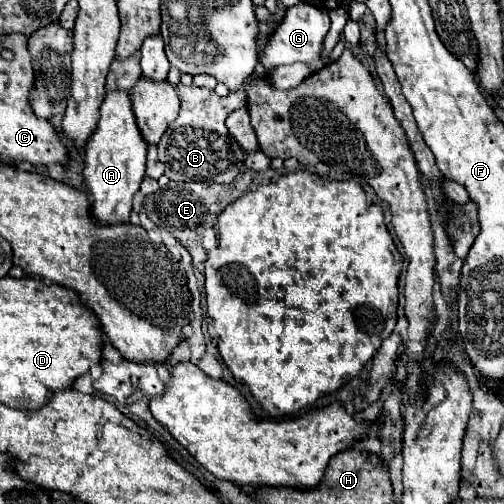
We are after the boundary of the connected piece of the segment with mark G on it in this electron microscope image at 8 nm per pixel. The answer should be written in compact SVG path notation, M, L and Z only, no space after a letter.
M300 2L298 6L288 8L284 22L276 28L272 38L268 40L266 48L260 52L260 64L264 64L266 70L272 70L280 64L294 64L294 62L304 62L308 64L310 72L318 72L324 68L322 62L322 50L324 50L324 38L330 30L330 16L324 10L318 10L312 4Z

